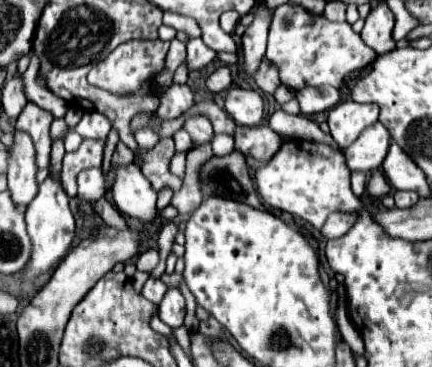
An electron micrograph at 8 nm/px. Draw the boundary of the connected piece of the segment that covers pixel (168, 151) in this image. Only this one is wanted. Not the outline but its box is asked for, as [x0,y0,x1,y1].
[141,138,181,192]

